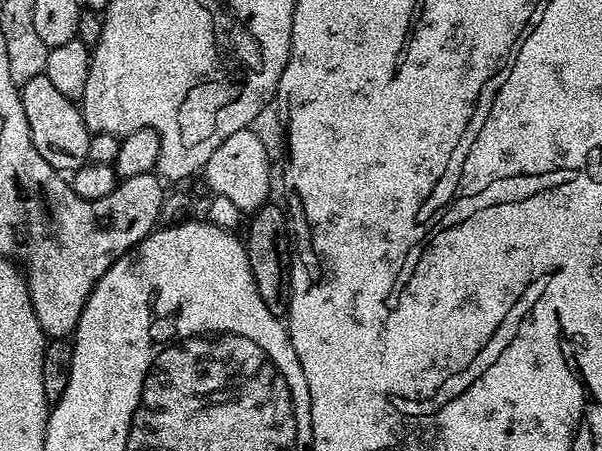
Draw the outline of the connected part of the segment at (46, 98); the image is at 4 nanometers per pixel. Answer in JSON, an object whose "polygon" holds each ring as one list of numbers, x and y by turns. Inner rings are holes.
{"polygon":[[44,74,22,83,19,96,25,109,25,121,29,121,33,149,37,149,37,153,41,153,41,157,45,157,55,171,70,173,88,162,89,141,93,132,85,125,85,117,76,100,63,96]]}

